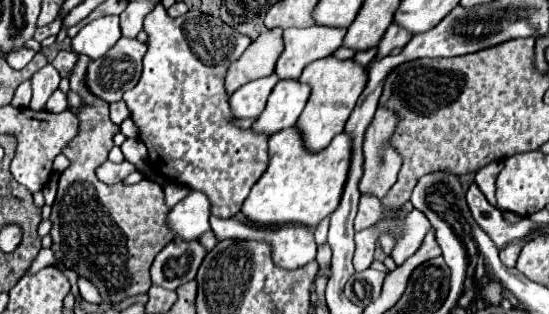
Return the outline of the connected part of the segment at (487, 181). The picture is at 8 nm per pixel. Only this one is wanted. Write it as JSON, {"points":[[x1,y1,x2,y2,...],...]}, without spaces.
{"points":[[493,162,493,164,487,164,483,170,477,172,475,180,479,184,479,188,483,190,483,194,495,204,495,178,497,174,501,172,503,168,503,162]]}

